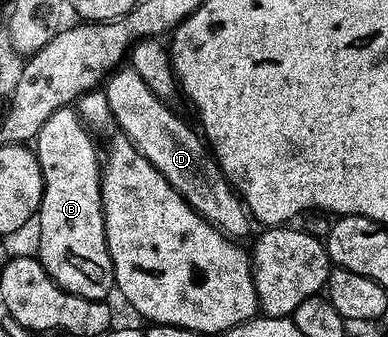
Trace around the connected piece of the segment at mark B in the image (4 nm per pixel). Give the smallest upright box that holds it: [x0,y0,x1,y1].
[36,108,114,302]

